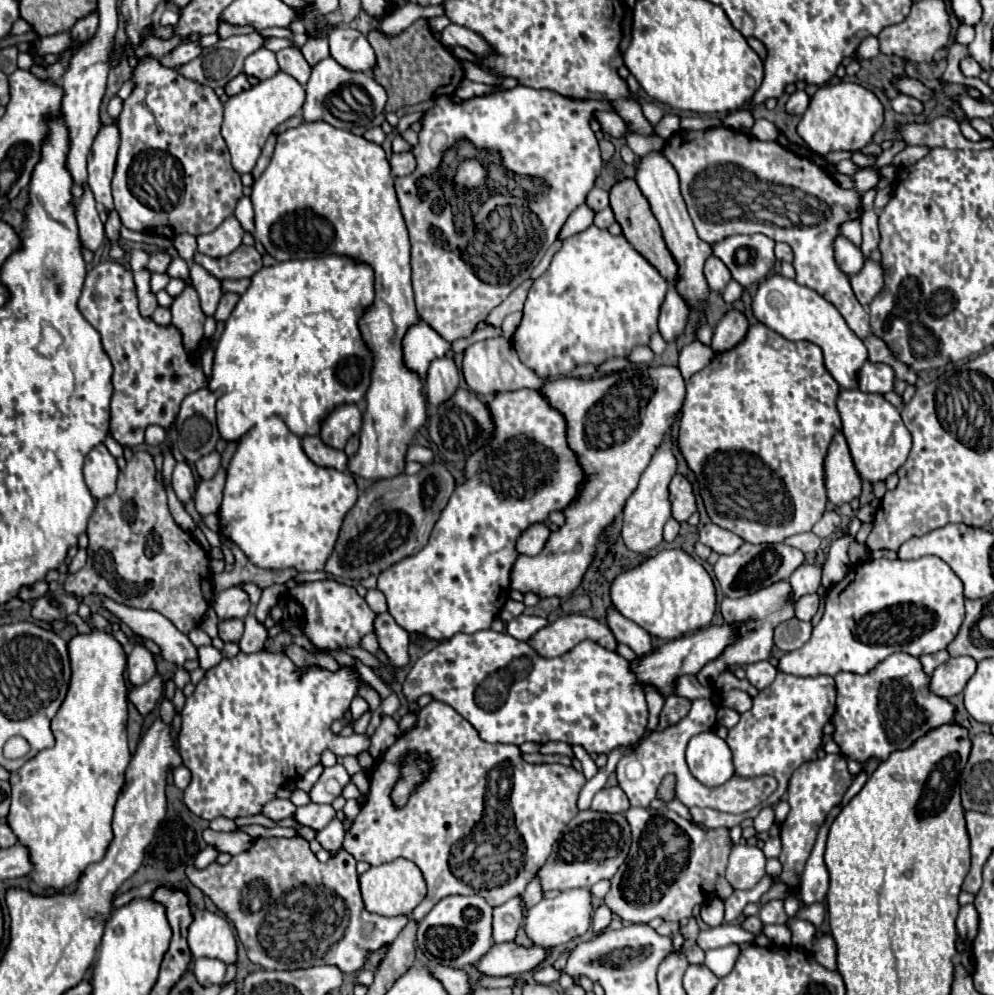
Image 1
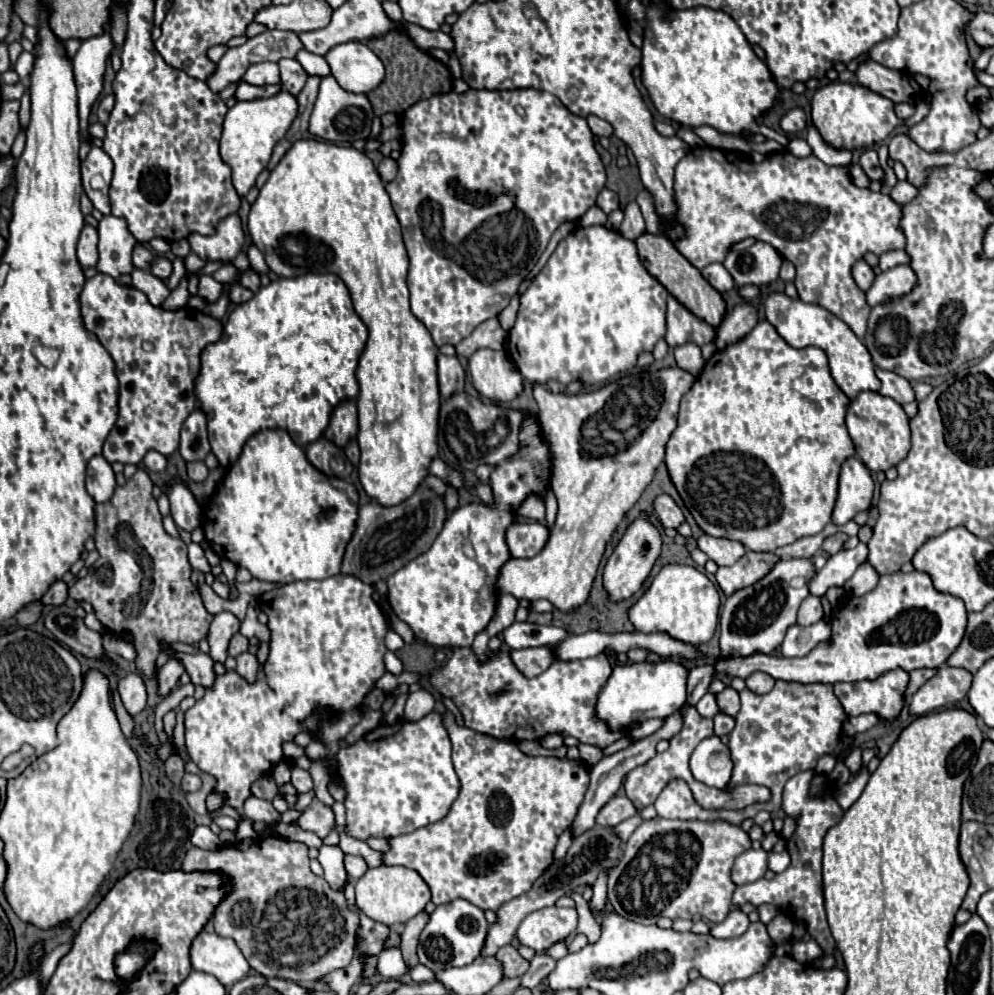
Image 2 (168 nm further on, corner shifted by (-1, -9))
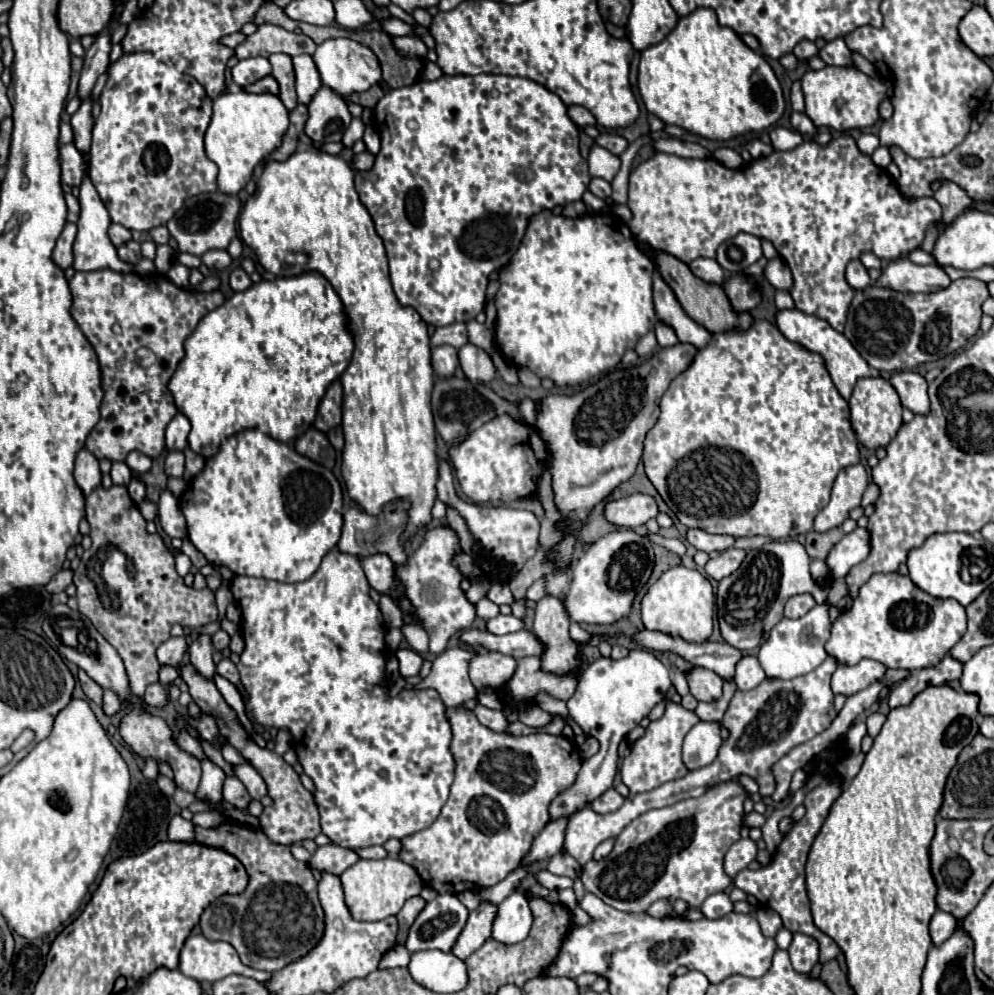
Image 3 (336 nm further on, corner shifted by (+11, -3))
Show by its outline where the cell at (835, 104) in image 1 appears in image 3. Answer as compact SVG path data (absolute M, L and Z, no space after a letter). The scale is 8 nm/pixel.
M825 65L819 71L807 71L801 79L805 95L805 115L817 125L835 131L871 127L879 119L879 103L885 99L885 85L881 79L869 77L857 67Z

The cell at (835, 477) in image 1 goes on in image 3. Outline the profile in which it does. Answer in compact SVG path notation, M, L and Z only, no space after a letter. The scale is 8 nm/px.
M851 465L843 469L833 483L831 501L815 517L813 529L817 533L823 533L833 527L841 527L843 521L849 517L849 511L861 503L867 485L869 485L869 477L863 465Z

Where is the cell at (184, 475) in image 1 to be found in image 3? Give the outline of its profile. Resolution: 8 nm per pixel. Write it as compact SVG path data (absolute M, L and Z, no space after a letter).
M163 491L159 499L159 523L169 537L179 537L179 539L187 537L187 525L185 517L181 515L179 501L169 491Z

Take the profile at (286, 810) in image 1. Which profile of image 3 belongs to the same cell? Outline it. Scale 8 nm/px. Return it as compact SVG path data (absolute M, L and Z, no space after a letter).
M231 775L223 783L223 799L233 803L237 809L247 809L249 801L251 801L245 785L237 777L231 777Z

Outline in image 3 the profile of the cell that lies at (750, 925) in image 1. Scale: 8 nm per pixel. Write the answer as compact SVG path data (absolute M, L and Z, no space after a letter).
M723 891L709 895L709 897L703 901L703 905L701 905L701 913L703 913L707 919L719 919L719 917L731 913L731 911L733 911L733 903L731 903L729 895L723 893Z

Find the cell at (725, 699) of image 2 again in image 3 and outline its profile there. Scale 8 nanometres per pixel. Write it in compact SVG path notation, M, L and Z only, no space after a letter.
M691 667L689 671L685 671L685 675L689 691L697 701L715 701L721 697L723 679L717 673L703 667Z

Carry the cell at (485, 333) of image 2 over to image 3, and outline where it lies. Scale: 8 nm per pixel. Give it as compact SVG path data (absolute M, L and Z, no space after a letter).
M451 323L449 327L437 327L435 333L431 335L431 347L453 345L455 349L459 349L459 347L463 347L465 343L469 343L465 323Z

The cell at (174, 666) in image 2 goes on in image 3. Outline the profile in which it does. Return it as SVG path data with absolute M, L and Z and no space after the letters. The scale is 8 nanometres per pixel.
M171 637L171 639L167 639L167 641L157 649L157 659L159 659L161 665L179 667L185 651L187 651L187 641L185 641L185 637Z

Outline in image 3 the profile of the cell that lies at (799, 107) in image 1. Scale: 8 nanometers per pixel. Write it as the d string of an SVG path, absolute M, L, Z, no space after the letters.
M793 113L791 115L791 125L793 129L797 129L803 137L815 137L819 133L819 129L813 125L813 121L805 115L805 113Z

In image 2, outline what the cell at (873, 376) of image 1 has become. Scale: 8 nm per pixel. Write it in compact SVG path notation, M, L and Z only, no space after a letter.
M875 369L875 375L877 379L881 381L881 389L879 393L885 395L885 397L891 397L895 399L897 403L909 403L909 401L915 401L915 395L913 395L913 389L911 389L911 383L903 377L899 377L897 373L891 373L891 371L885 371L885 369Z

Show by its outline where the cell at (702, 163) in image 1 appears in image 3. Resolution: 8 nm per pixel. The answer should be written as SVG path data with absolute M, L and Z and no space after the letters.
M851 135L833 137L825 147L805 139L791 151L773 151L767 157L751 161L741 171L731 171L715 159L683 159L669 153L655 153L633 169L628 184L627 207L633 213L629 223L637 241L647 241L651 247L671 253L683 263L699 257L715 257L717 247L745 231L769 239L777 253L785 259L793 273L795 307L807 315L825 319L835 331L843 333L853 289L845 281L845 267L851 259L871 251L881 259L893 261L907 257L923 241L925 229L941 219L941 207L933 197L901 197L897 183L885 169L859 151Z

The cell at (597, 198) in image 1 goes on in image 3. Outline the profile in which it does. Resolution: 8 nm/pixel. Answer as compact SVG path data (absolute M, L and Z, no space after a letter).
M593 177L589 183L589 191L593 195L597 195L599 199L607 199L607 197L611 197L611 183L601 177Z

